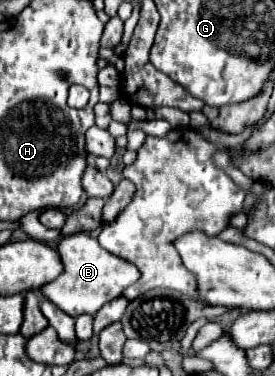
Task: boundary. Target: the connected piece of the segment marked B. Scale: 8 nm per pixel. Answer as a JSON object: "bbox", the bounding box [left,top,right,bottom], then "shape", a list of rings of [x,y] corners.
{"bbox":[39,233,139,317],"shape":[[[91,233],[61,237],[57,243],[57,253],[63,263],[63,273],[55,281],[43,285],[39,291],[45,299],[49,299],[71,317],[79,317],[81,313],[97,313],[97,309],[101,309],[105,301],[117,299],[125,287],[133,285],[139,279],[139,271],[135,265],[121,261],[111,253],[105,253],[105,249],[101,249]]]}

